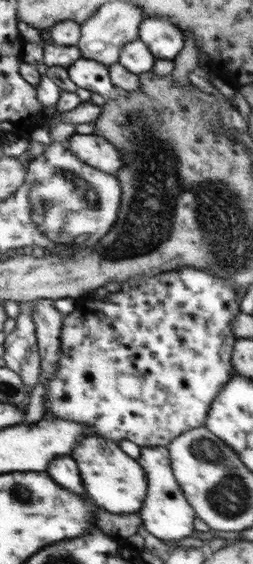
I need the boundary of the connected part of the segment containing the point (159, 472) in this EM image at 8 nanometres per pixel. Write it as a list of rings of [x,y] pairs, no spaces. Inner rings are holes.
[[[167,446],[142,447],[139,463],[143,464],[143,469],[147,472],[150,487],[149,494],[140,512],[145,529],[161,541],[179,541],[181,538],[191,536],[195,532],[193,522],[198,517],[193,506],[187,501],[183,488],[175,477],[169,448]]]

